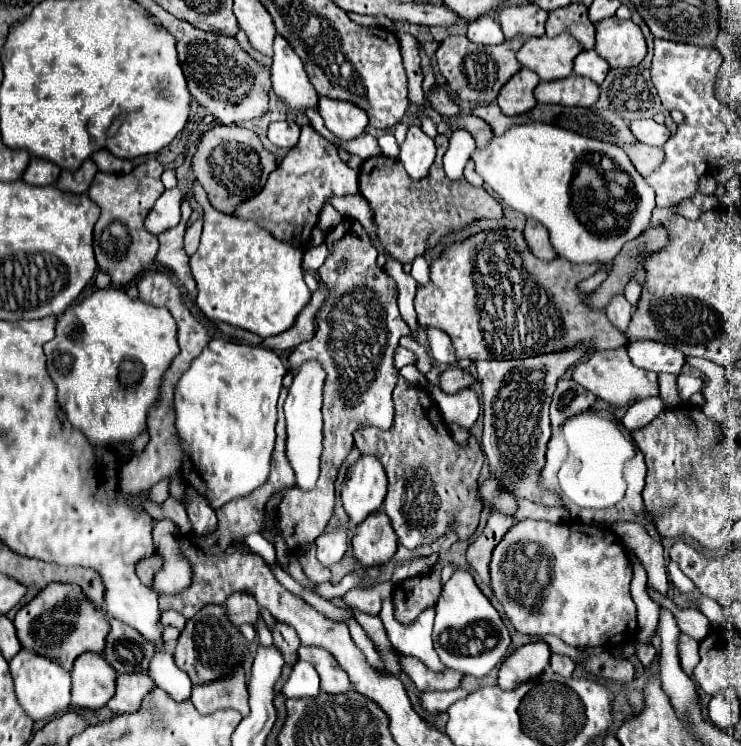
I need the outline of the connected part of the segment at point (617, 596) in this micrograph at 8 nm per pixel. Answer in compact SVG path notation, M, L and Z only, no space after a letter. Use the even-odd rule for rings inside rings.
M518 521L496 545L490 575L496 599L520 633L532 637L550 633L572 647L612 647L628 643L636 635L636 605L630 597L632 567L624 545L610 529L586 523Z

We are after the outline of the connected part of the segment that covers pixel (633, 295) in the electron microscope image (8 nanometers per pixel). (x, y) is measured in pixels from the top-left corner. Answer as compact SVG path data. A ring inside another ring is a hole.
M632 277L630 281L628 281L628 285L626 285L626 289L624 289L624 295L628 297L628 301L632 303L632 305L636 305L636 301L640 299L640 283L636 281L636 277Z

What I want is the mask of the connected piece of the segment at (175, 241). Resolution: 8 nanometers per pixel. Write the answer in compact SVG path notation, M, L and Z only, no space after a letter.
M184 199L182 205L182 223L176 225L174 229L164 231L158 241L160 241L160 251L156 255L156 263L160 263L162 267L168 267L178 281L188 289L190 297L196 297L196 281L190 273L190 265L188 265L188 255L184 251L184 231L186 231L186 223L192 215L192 205L188 199Z

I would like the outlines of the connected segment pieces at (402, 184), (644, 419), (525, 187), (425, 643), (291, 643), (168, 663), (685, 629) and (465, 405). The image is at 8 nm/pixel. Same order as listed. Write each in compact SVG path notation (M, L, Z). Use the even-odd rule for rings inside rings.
M436 137L436 159L430 167L430 173L414 181L408 177L406 169L398 159L392 157L372 157L360 165L360 195L368 201L374 211L378 225L378 239L388 249L388 253L400 263L412 263L416 255L424 255L434 243L438 243L452 227L466 227L476 219L500 219L500 203L488 195L482 187L470 185L466 179L452 181L442 169L442 155L448 149L448 137Z
M650 397L648 401L638 401L636 405L632 405L624 419L622 419L622 425L626 427L628 433L634 433L636 429L648 425L652 419L656 419L656 415L664 409L664 403L660 397Z
M514 125L508 129L508 133L492 137L492 141L484 149L476 149L470 159L474 161L476 173L484 179L484 183L488 183L504 199L506 205L524 213L526 217L540 221L550 233L554 251L572 263L612 261L620 253L624 243L636 239L648 227L652 209L656 207L652 187L644 185L642 175L634 169L634 165L628 161L628 155L618 145L584 137L556 125Z
M392 599L384 601L384 615L380 615L384 629L388 633L388 641L398 653L412 655L432 667L432 671L444 671L446 667L438 661L438 655L432 647L432 623L434 623L434 609L426 609L408 627L394 621L394 607Z
M264 607L260 609L260 615L262 615L262 619L272 627L274 643L276 643L276 647L280 649L284 661L290 663L290 665L294 665L294 663L296 663L296 651L298 651L298 647L300 647L300 639L296 637L296 631L294 631L292 627L284 625L284 623L278 623L276 619L272 619L272 615L270 615Z
M156 653L156 657L150 663L150 675L156 681L156 685L164 689L174 701L182 703L190 699L192 683L188 681L188 675L176 667L172 653Z
M647 588L650 597L664 609L670 609L674 613L678 629L684 635L690 635L696 641L702 641L710 633L710 621L698 611L698 609L680 609L675 603L664 595L656 593L653 589Z
M462 389L458 395L446 395L446 393L430 393L434 403L438 405L442 417L446 423L458 423L464 429L470 429L478 415L480 415L480 401L476 391Z

